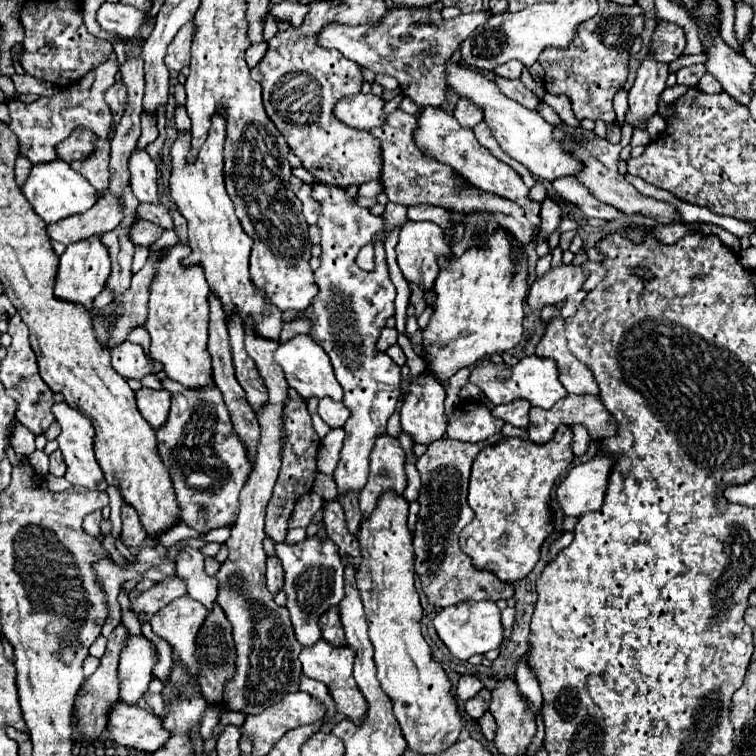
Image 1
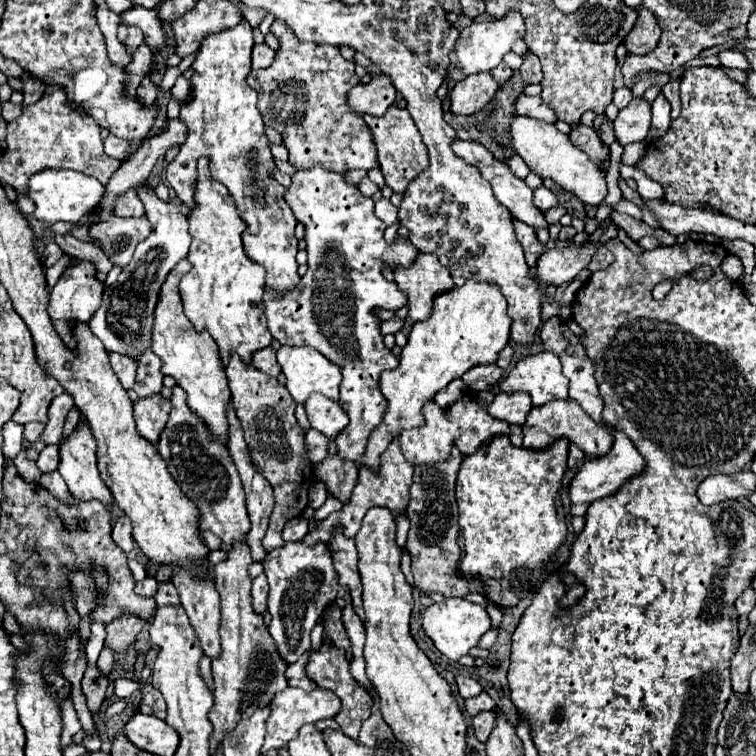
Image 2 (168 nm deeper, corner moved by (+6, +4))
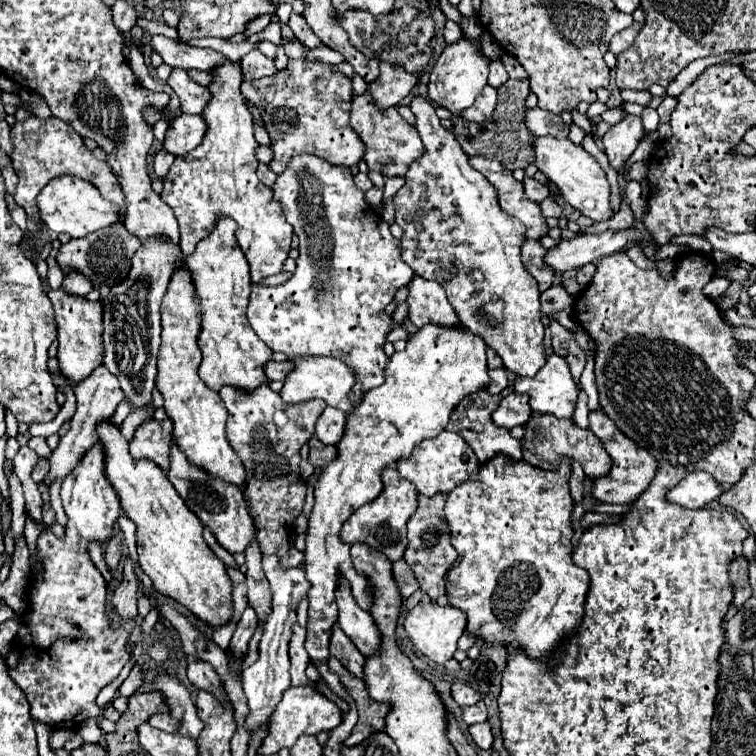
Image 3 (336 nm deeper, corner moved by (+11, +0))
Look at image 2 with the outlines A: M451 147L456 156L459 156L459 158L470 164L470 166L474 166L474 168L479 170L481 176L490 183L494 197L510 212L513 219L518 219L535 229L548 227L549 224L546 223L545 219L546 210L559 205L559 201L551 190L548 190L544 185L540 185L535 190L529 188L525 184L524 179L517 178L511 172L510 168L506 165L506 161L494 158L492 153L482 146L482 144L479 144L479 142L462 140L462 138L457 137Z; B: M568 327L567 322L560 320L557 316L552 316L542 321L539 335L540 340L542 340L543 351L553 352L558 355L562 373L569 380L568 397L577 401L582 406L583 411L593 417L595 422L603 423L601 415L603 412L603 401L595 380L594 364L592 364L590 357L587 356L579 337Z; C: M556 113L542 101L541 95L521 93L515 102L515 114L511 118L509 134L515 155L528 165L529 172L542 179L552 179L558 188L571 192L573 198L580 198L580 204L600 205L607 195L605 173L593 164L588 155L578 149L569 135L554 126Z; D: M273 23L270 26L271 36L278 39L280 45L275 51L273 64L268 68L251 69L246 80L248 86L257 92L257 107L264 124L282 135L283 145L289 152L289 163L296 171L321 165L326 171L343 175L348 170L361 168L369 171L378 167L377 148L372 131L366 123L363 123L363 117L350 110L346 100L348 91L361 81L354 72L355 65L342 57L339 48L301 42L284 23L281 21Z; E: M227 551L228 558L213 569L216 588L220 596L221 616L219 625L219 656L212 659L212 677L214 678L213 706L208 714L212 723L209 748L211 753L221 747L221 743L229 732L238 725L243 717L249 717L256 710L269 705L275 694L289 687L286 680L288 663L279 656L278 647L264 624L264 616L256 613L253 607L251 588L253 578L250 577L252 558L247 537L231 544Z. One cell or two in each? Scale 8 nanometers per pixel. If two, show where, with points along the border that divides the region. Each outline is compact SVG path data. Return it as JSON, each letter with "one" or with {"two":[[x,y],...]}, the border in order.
{"A":{"two":[[533,190],[532,202],[544,213]]},"B":"one","C":{"two":[[515,114],[530,115],[552,123]]},"D":"one","E":"one"}

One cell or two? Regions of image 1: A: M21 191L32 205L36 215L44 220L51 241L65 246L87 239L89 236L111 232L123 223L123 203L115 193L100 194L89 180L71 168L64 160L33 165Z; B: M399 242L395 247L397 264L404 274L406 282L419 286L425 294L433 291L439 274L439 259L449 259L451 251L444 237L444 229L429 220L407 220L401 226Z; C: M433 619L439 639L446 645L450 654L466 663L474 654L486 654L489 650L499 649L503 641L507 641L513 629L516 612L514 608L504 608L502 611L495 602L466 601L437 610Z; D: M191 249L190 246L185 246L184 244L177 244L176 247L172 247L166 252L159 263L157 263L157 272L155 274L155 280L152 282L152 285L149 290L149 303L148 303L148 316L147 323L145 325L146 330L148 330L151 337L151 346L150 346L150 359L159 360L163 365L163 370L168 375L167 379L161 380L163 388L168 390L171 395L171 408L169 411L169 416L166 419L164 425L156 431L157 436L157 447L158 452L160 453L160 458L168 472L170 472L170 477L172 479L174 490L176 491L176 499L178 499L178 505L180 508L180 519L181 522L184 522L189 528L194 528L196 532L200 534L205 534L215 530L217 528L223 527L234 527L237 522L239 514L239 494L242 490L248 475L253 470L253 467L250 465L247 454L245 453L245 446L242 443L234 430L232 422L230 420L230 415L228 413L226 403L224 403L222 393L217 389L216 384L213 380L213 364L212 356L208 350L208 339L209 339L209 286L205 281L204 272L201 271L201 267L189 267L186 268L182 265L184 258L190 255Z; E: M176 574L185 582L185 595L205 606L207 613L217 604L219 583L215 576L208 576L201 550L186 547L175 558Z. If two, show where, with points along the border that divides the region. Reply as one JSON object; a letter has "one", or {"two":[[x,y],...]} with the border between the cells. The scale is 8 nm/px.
{"A":{"two":[[102,194],[85,211],[68,215],[47,225]]},"B":"one","C":{"two":[[501,611],[500,622],[503,640]]},"D":{"two":[[167,379],[171,378],[178,381],[190,389],[215,387]]},"E":"one"}

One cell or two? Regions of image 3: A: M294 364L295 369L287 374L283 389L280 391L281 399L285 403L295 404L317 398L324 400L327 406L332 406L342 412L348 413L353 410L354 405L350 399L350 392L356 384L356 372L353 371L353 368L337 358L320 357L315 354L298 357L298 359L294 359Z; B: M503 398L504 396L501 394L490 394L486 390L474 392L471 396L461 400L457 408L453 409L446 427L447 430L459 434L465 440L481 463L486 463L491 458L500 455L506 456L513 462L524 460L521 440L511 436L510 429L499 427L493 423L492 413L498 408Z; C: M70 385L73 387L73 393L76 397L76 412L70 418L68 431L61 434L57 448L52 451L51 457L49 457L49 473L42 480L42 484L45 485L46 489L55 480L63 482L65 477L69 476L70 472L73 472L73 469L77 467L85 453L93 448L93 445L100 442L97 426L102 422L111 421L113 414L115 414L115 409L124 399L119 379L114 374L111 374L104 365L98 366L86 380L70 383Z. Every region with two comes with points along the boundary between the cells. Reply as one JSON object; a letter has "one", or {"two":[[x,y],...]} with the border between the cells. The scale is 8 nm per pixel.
{"A":"one","B":"one","C":"one"}

